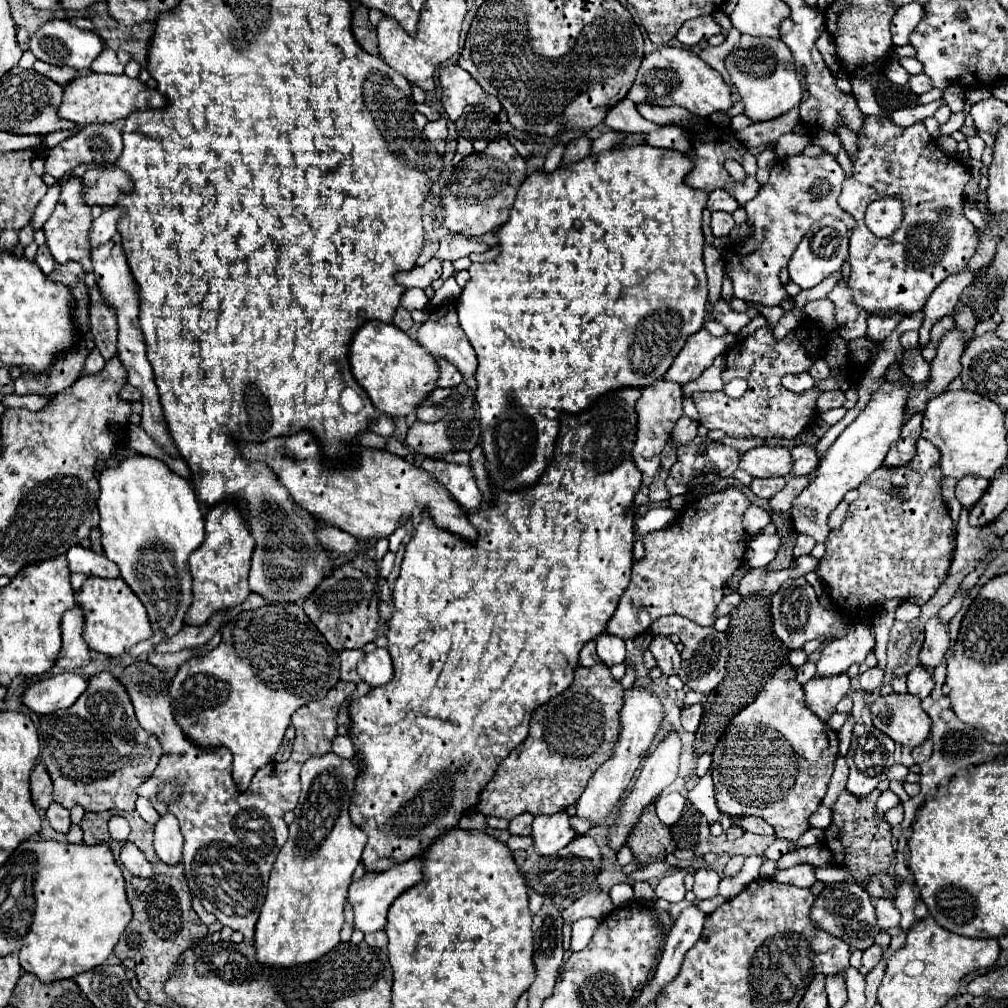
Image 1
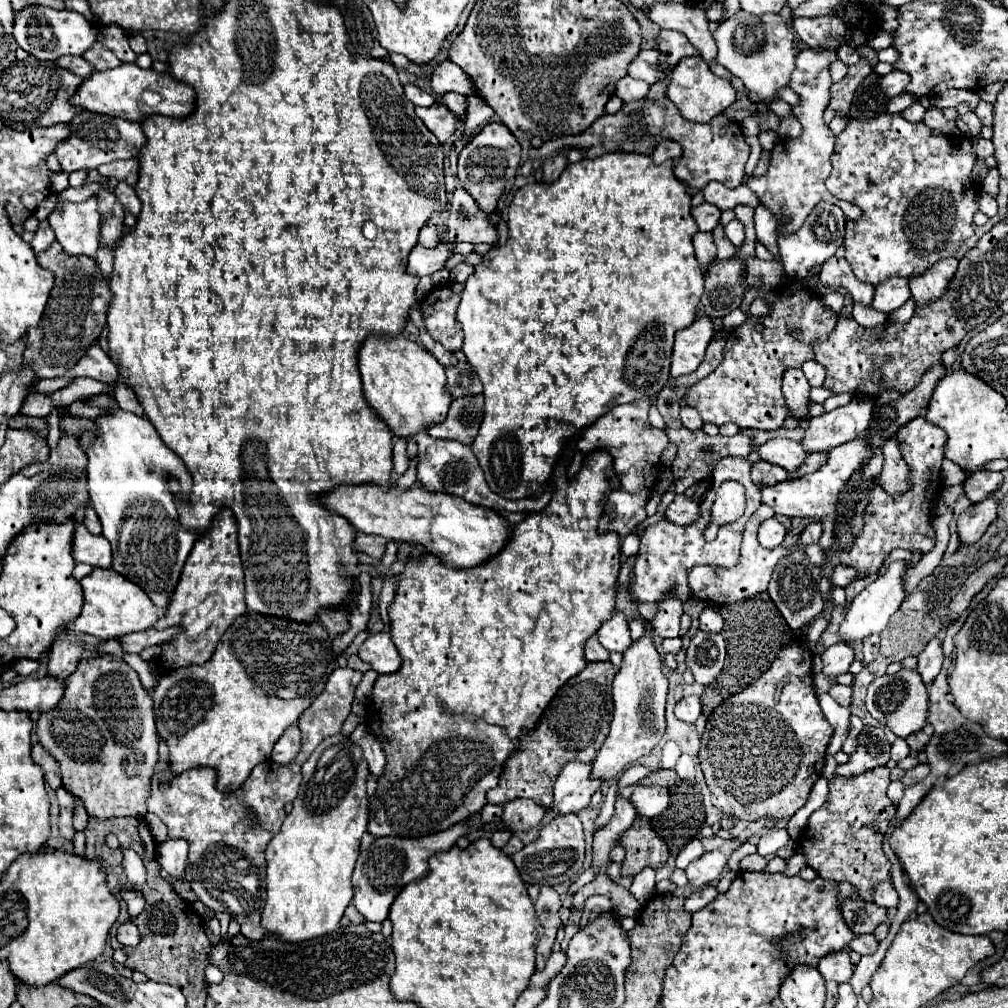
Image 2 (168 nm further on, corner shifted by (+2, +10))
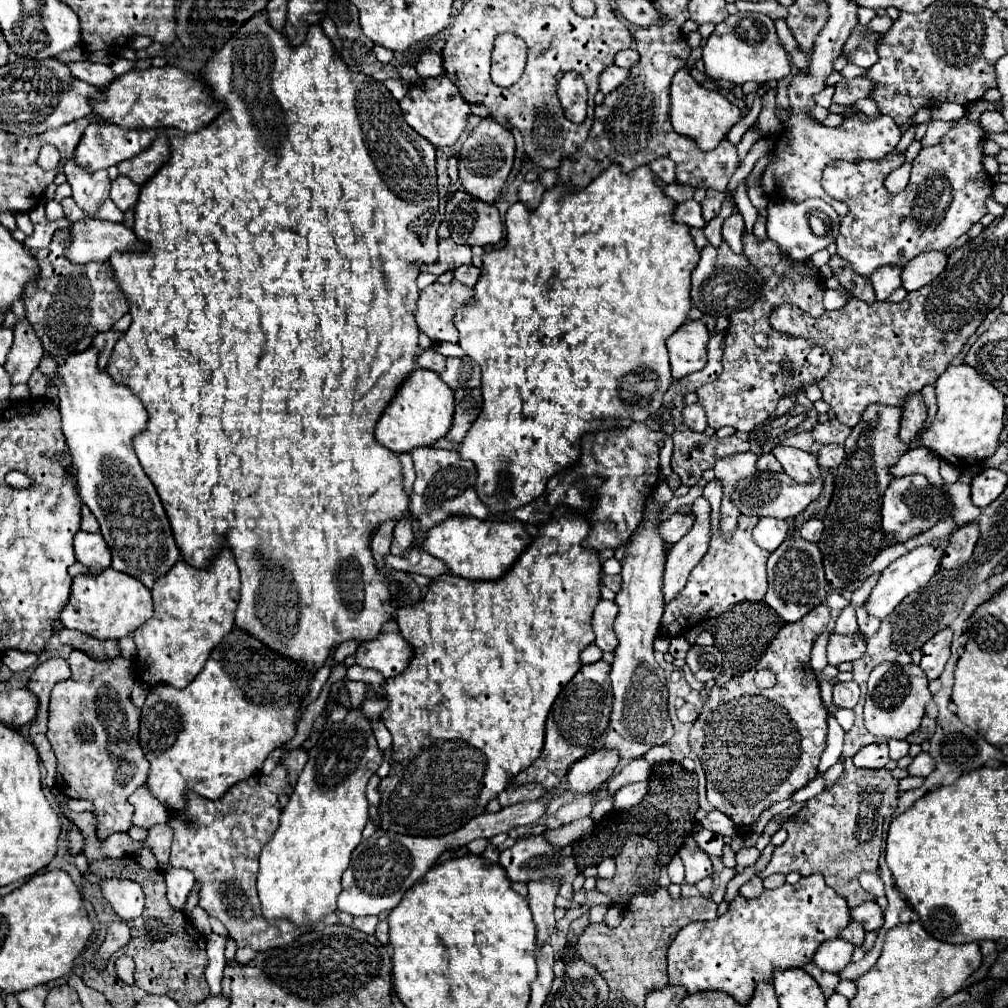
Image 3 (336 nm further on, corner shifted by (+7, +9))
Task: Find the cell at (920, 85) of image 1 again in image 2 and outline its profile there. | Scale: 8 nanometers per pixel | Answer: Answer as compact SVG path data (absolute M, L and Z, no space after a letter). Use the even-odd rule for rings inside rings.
M892 70L890 74L886 74L886 76L882 76L882 78L880 78L878 86L880 86L882 94L886 94L886 96L890 96L890 98L892 98L892 96L902 94L902 92L906 90L908 82L910 82L910 76L908 76L908 74L898 72L898 70Z

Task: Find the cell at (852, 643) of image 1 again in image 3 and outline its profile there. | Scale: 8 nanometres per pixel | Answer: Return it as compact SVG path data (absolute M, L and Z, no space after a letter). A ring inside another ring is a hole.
M923 545L923 547L915 547L911 551L907 551L905 555L901 555L899 559L895 559L889 567L885 567L879 575L877 585L873 587L873 591L869 593L867 601L865 601L865 611L869 617L877 617L879 621L883 621L889 613L893 613L893 609L905 599L905 595L917 591L919 587L923 587L931 575L935 573L939 561L943 555L943 547L933 547L933 545Z

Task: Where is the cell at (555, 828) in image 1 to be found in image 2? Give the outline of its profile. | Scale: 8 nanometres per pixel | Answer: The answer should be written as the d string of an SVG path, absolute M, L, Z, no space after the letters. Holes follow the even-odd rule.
M568 762L556 782L554 782L554 806L552 810L560 814L576 814L590 804L590 798L600 790L602 780L592 778L592 764Z

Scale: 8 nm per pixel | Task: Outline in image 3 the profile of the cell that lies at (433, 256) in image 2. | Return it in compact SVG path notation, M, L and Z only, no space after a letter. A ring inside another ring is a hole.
M453 239L439 241L439 259L433 265L417 265L419 271L427 271L439 275L443 271L451 271L463 263L471 263L471 249L469 245L457 245Z

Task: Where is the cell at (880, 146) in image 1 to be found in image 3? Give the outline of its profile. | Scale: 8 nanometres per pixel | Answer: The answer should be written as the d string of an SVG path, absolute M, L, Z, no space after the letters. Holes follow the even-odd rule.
M983 101L967 105L965 117L943 135L941 143L923 147L913 159L909 185L897 195L885 189L887 175L905 161L905 153L897 149L879 161L839 159L825 167L823 189L833 199L849 205L849 213L841 219L841 231L835 241L837 255L843 257L857 275L871 277L879 267L905 267L921 253L945 251L987 213L985 199L991 195L991 177L983 169L985 137L979 127L979 115L987 109L997 109L997 105Z

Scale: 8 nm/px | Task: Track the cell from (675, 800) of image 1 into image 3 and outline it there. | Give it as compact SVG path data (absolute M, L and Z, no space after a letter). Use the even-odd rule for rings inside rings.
M645 781L643 783L629 783L615 793L613 805L617 811L629 811L629 809L637 807L645 799L647 793L649 793L649 785Z

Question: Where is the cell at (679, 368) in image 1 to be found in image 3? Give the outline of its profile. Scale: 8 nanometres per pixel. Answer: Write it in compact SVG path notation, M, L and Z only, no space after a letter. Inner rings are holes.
M687 321L667 339L673 379L681 379L705 367L707 341L709 331L703 321Z

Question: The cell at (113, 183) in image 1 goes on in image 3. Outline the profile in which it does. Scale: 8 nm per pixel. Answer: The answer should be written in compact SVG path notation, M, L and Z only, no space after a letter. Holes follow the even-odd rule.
M159 131L157 139L149 149L143 149L137 157L131 157L129 161L121 161L117 169L121 175L129 177L133 183L143 185L167 161L167 155L169 155L167 137L163 131Z

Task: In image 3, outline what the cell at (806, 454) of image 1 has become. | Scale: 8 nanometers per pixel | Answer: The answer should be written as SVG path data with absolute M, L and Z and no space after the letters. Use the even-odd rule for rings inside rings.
M829 419L825 423L817 423L815 429L811 431L813 441L819 445L827 445L827 443L835 443L835 445L843 445L845 439L849 437L851 427L839 423L837 419Z

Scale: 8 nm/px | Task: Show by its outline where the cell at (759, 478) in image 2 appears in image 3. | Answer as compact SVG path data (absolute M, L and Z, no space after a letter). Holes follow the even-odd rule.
M771 453L761 455L761 457L757 459L757 469L759 469L759 471L783 471L783 467L779 465L779 461L777 461Z

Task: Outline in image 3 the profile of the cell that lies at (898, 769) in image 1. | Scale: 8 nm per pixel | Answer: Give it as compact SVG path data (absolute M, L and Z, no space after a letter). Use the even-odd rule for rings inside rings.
M889 739L887 743L889 743L889 749L891 749L891 759L893 761L897 761L897 759L901 759L909 753L909 743L903 741L903 739L901 741L899 739Z

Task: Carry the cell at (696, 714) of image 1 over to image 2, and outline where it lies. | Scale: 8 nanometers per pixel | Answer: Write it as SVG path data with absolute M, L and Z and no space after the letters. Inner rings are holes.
M696 696L682 698L676 704L676 718L680 718L682 722L696 722L700 712L702 712L702 706L700 706L700 698Z

